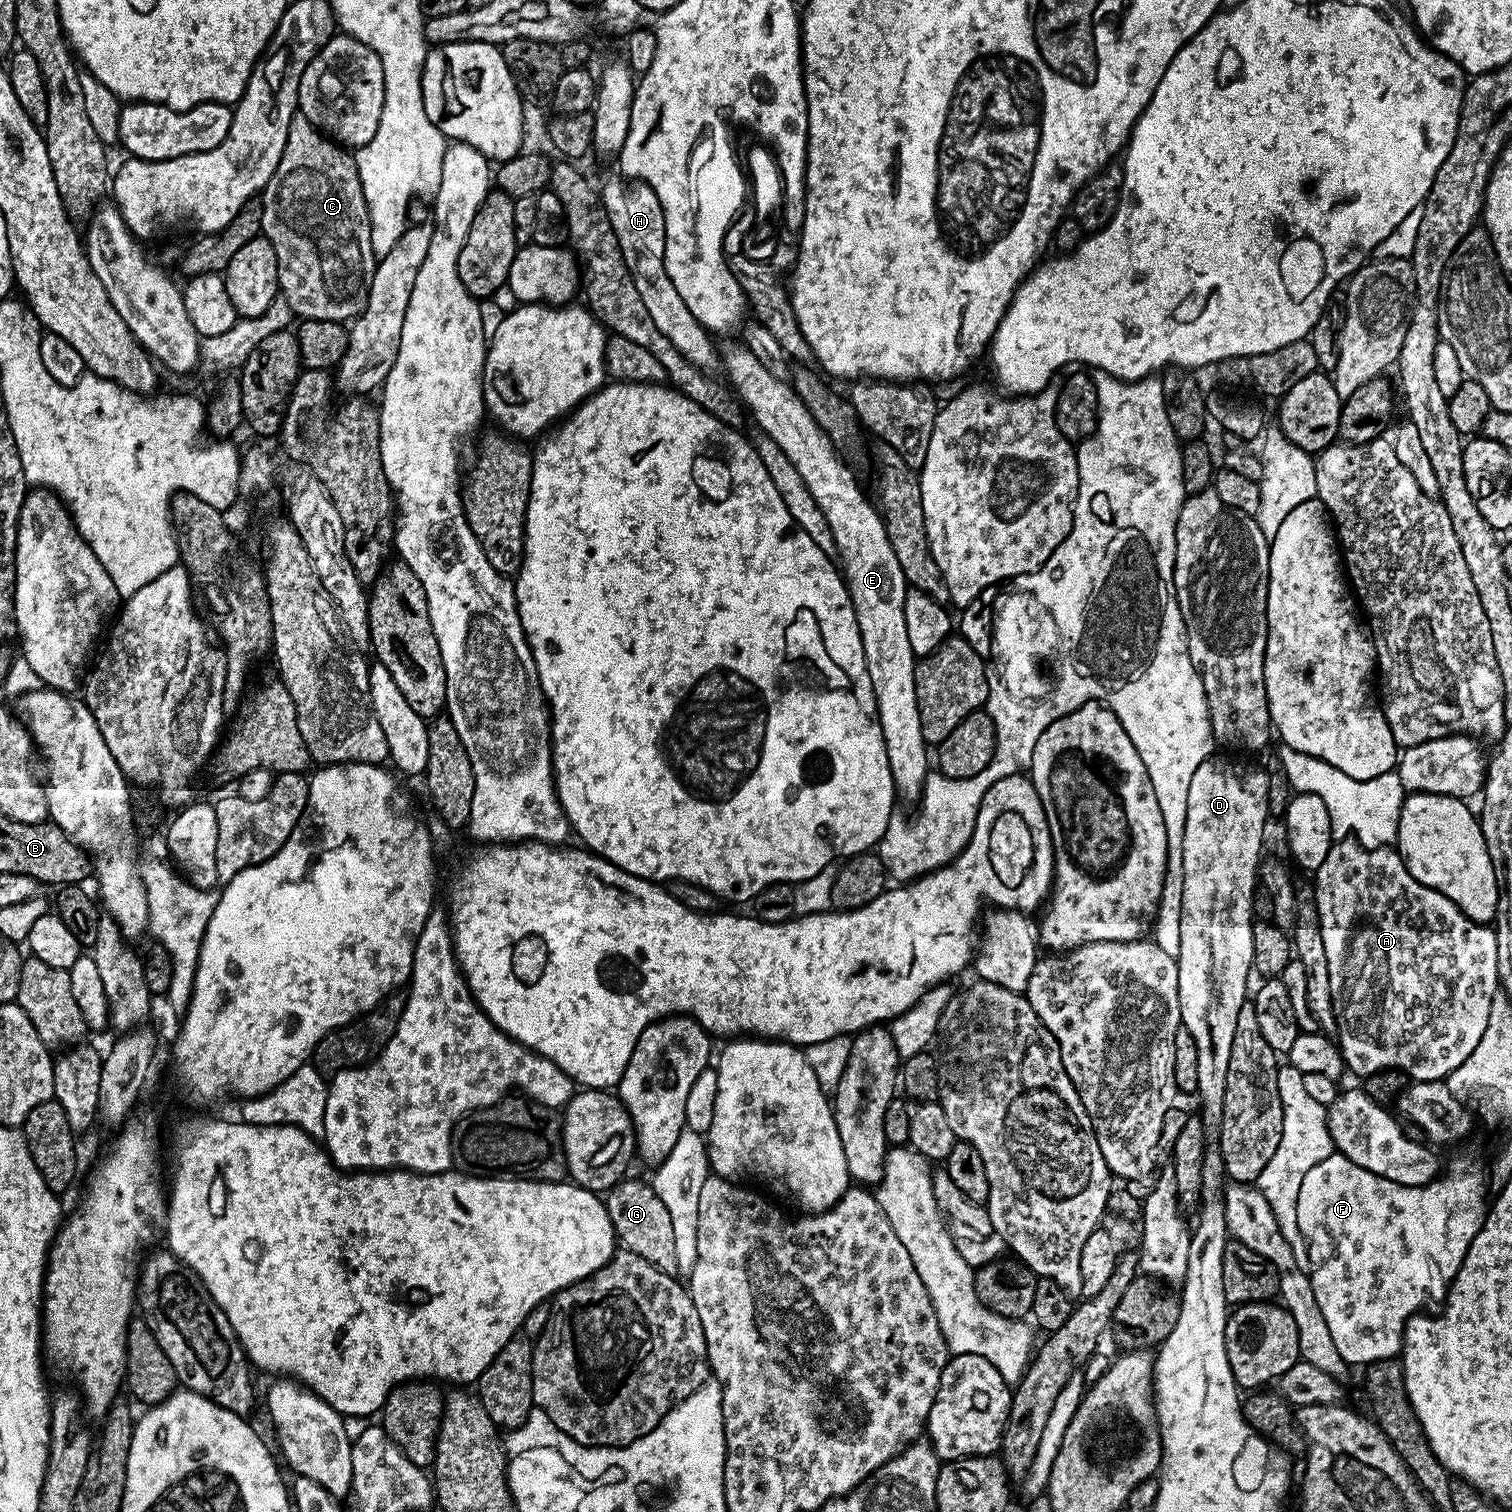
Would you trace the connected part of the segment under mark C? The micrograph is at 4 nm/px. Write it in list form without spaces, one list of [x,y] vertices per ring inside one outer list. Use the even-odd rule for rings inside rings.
[[[297,114],[290,122],[286,150],[282,150],[278,170],[274,170],[258,203],[262,210],[260,231],[274,250],[282,300],[300,315],[301,321],[355,320],[368,301],[378,259],[372,253],[370,214],[362,194],[355,155],[319,132],[306,117]]]

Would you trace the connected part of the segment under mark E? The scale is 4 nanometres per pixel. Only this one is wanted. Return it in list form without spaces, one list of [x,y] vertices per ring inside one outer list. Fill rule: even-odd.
[[[736,342],[728,349],[723,349],[722,352],[722,368],[723,371],[728,371],[727,383],[735,392],[738,400],[745,409],[752,411],[752,416],[756,419],[756,424],[760,427],[759,431],[765,436],[769,436],[774,442],[778,442],[778,447],[782,449],[782,454],[786,454],[786,458],[790,458],[790,462],[794,462],[794,470],[798,470],[798,474],[802,477],[802,482],[806,482],[806,490],[810,490],[810,494],[814,494],[814,502],[818,502],[818,510],[822,510],[822,514],[826,514],[826,522],[830,526],[830,534],[834,534],[834,542],[836,543],[836,556],[838,557],[839,567],[842,569],[842,575],[848,586],[848,593],[852,599],[854,606],[854,614],[858,618],[858,630],[862,634],[862,650],[866,658],[866,670],[870,670],[870,682],[874,690],[874,698],[876,699],[876,709],[880,715],[880,725],[882,726],[882,738],[886,742],[886,758],[890,758],[890,774],[894,778],[894,786],[896,787],[896,795],[901,801],[914,800],[919,801],[923,794],[924,782],[930,773],[930,748],[924,743],[922,738],[922,718],[918,718],[918,694],[914,694],[914,674],[916,673],[916,662],[918,657],[914,650],[911,649],[909,641],[909,632],[906,631],[906,594],[909,590],[909,583],[904,579],[902,574],[902,566],[898,566],[898,554],[894,554],[894,546],[888,537],[888,531],[884,525],[884,517],[881,516],[879,507],[871,499],[870,501],[864,497],[864,492],[860,489],[860,484],[856,481],[856,476],[850,469],[844,465],[844,460],[841,453],[838,451],[832,439],[829,438],[822,430],[822,426],[818,426],[816,419],[810,414],[810,410],[802,402],[802,398],[787,381],[774,378],[774,374],[770,374],[770,370],[766,370],[766,366],[762,366],[762,362],[758,362],[758,358],[754,358],[754,354],[750,349],[745,348],[743,343]]]

